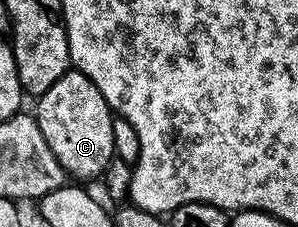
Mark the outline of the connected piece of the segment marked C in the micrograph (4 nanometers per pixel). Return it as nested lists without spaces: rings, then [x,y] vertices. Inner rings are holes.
[[[68,69],[60,79],[53,81],[53,85],[49,85],[49,89],[45,89],[43,95],[38,96],[36,103],[39,104],[33,109],[33,116],[38,121],[41,133],[44,134],[54,157],[57,157],[66,174],[71,177],[76,175],[79,179],[97,178],[110,165],[111,159],[113,160],[116,154],[113,112],[107,103],[106,95],[101,93],[101,89],[97,89],[97,85],[93,85],[93,81],[89,81],[89,77],[74,69]]]

